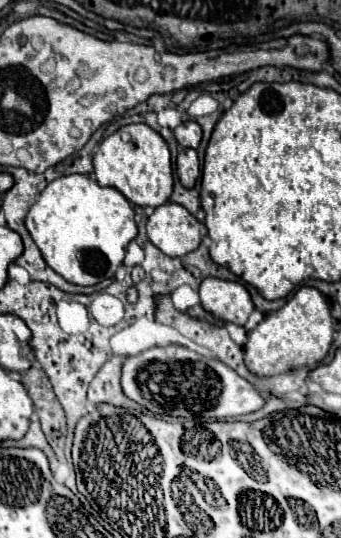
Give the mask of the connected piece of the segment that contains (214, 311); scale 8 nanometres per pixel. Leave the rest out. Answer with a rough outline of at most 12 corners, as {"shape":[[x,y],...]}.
{"shape":[[207,277],[201,307],[223,323],[245,325],[253,307],[235,281]]}

